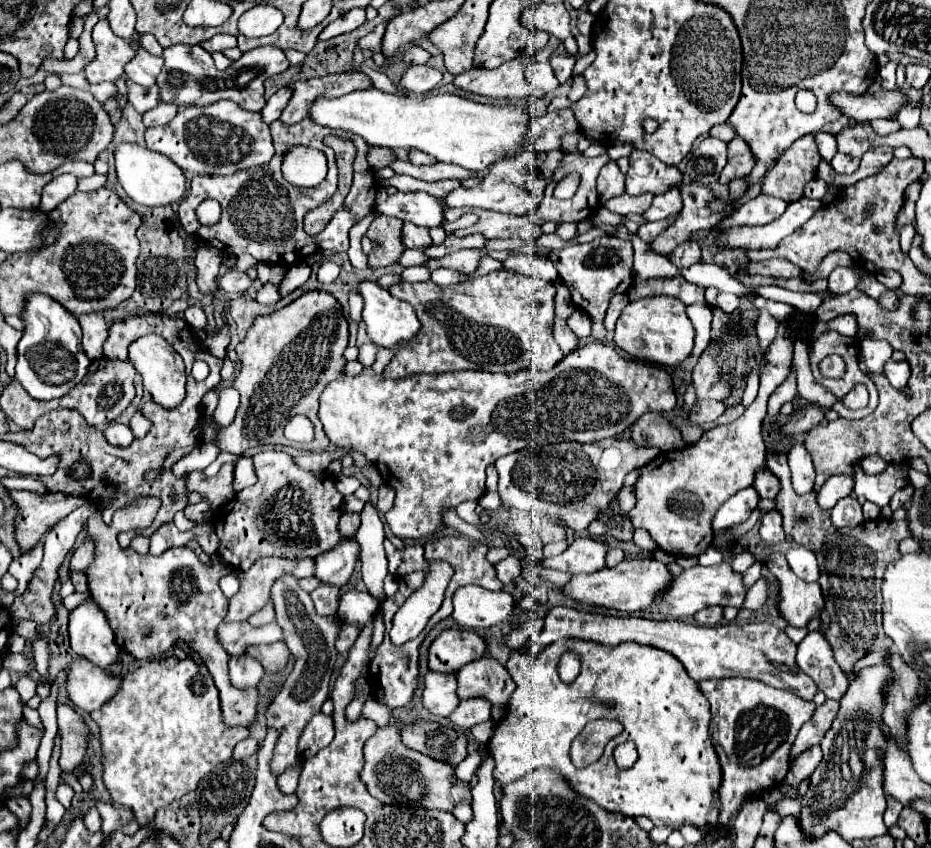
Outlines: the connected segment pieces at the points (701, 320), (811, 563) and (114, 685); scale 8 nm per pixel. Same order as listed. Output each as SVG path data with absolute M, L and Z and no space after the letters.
M700 301L700 303L694 303L694 305L688 305L688 311L690 315L690 321L694 323L696 327L696 345L694 345L694 351L692 355L698 357L704 353L704 349L708 347L710 343L710 323L712 323L712 311L710 307Z
M790 547L786 551L786 561L790 565L790 569L800 577L804 579L806 583L812 583L812 581L818 581L820 577L820 567L818 567L818 561L816 561L816 555L810 553L806 547Z
M78 657L66 667L68 699L84 713L100 709L118 691L120 681L118 675L106 675L106 671L84 657Z

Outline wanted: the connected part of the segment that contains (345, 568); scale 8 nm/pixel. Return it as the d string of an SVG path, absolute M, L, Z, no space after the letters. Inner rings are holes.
M354 539L342 541L332 551L316 557L314 577L320 579L320 583L324 585L334 585L342 589L354 571L358 555L360 555L360 545Z

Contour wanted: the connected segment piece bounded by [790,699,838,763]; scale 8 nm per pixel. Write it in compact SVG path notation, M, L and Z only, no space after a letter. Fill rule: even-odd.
M828 699L822 707L816 709L814 717L808 723L804 723L804 727L800 729L796 741L790 749L790 763L802 751L806 751L808 747L812 747L824 739L826 731L830 729L830 723L836 719L836 715L838 715L838 701L832 701L832 699Z

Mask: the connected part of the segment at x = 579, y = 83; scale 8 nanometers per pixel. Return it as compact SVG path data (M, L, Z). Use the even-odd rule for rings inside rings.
M577 75L573 78L573 83L569 92L569 99L572 102L577 101L580 99L584 93L586 93L586 81L583 77L583 75Z

